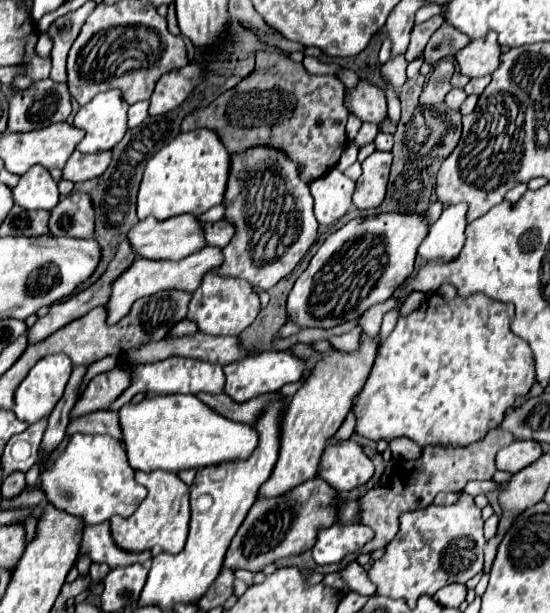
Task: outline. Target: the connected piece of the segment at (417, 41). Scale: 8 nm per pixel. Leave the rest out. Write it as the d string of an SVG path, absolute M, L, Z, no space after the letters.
M433 16L433 18L429 18L427 22L413 26L411 42L409 42L409 48L407 48L407 52L405 52L405 58L407 58L409 62L425 48L425 44L427 44L429 38L431 38L431 34L433 34L441 24L443 24L443 18L441 18L441 16Z

